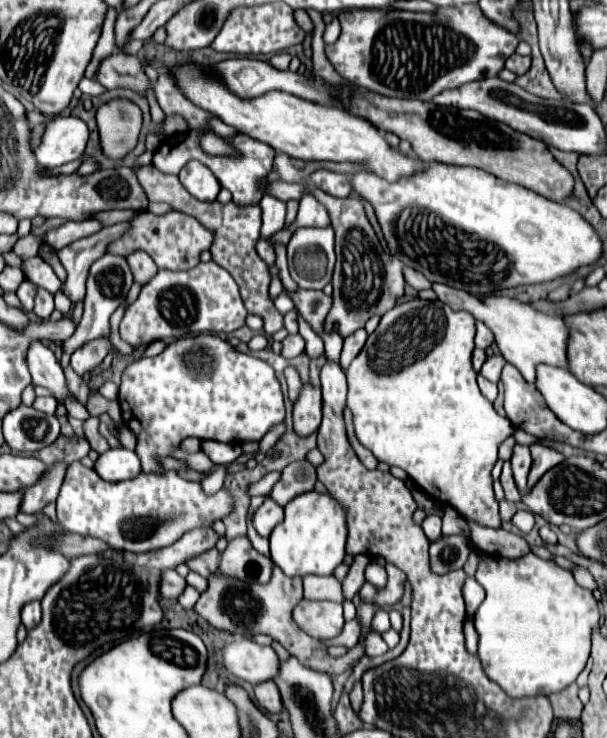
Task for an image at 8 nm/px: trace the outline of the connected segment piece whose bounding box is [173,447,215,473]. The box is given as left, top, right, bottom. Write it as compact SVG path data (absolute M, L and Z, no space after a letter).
M177 447L173 451L173 457L175 459L183 459L193 471L199 471L199 473L207 473L207 471L211 471L211 467L215 467L201 451L197 451L197 453L185 453L185 451L181 451L181 447Z

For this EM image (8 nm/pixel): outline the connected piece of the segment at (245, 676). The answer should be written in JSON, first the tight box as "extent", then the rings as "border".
{"extent":[223,639,279,685],"border":[[[235,639],[229,643],[223,649],[223,661],[235,677],[251,685],[271,681],[271,677],[279,671],[277,653],[271,647],[257,645],[251,639]]]}

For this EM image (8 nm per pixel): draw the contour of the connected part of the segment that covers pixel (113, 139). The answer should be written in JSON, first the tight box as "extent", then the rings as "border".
{"extent":[97,99,141,159],"border":[[[113,99],[97,109],[97,127],[105,155],[123,159],[137,145],[141,109],[127,99]]]}

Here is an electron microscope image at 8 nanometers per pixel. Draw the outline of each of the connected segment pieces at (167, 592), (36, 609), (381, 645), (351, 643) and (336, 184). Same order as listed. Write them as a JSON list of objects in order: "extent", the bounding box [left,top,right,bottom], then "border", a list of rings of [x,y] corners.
[{"extent":[159,569,185,599],"border":[[[167,569],[167,573],[163,573],[163,581],[159,581],[159,591],[161,597],[167,599],[177,599],[185,587],[185,579],[175,571],[175,569]]]},{"extent":[21,601,41,629],"border":[[[33,601],[33,603],[27,603],[23,607],[23,613],[21,613],[21,619],[23,619],[23,625],[25,629],[33,629],[39,621],[41,621],[41,603],[39,601]]]},{"extent":[367,633,387,655],"border":[[[369,633],[367,635],[367,655],[383,655],[387,651],[387,643],[379,633]]]},{"extent":[323,619,361,649],"border":[[[357,619],[347,621],[345,627],[343,627],[343,631],[339,633],[339,637],[335,637],[335,641],[325,641],[323,645],[327,645],[327,647],[331,647],[331,645],[341,645],[341,647],[351,649],[351,647],[355,647],[357,641],[359,641],[359,631],[361,631],[361,625],[359,625]]]},{"extent":[309,169,351,197],"border":[[[319,169],[309,177],[309,181],[333,197],[349,197],[351,195],[351,185],[349,185],[347,175]]]}]

